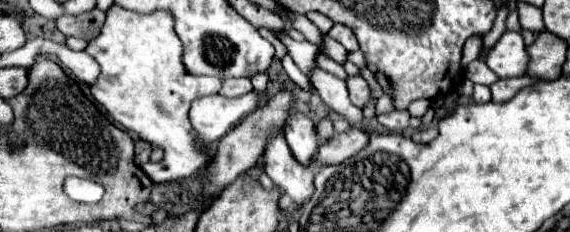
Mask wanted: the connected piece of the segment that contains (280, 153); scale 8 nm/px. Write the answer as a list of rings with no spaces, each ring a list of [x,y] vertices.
[[[280,131],[276,137],[270,137],[268,143],[266,143],[266,149],[264,149],[264,155],[262,155],[262,161],[264,161],[264,171],[268,173],[268,177],[288,195],[292,197],[292,201],[296,203],[306,203],[312,193],[314,193],[314,173],[310,167],[306,165],[300,165],[294,157],[292,157],[292,151],[288,149],[288,143],[284,141],[284,133]]]

